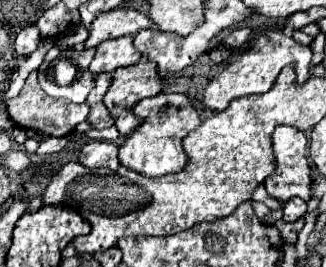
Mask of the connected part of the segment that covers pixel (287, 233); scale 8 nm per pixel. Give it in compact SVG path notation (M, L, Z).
M303 217L299 221L295 221L295 223L287 223L283 219L275 223L275 227L279 229L279 233L281 233L281 237L283 237L285 243L295 243L297 241L297 233L303 229L303 225L305 225Z

